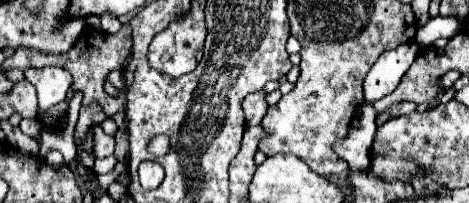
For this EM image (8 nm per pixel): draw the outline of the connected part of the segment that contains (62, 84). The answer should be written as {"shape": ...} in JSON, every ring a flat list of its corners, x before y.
{"shape":[[27,68,25,78,37,88,39,120,51,106,61,104,71,88,71,76,63,68]]}

